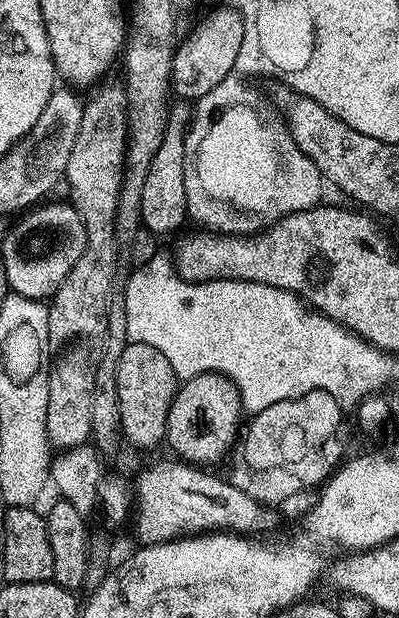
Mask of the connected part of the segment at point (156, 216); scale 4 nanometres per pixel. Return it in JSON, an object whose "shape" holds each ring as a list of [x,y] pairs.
{"shape":[[[179,105],[183,107],[172,106],[167,117],[167,128],[161,137],[161,145],[157,149],[157,153],[153,153],[153,161],[145,164],[147,176],[143,179],[143,188],[139,191],[139,215],[143,218],[142,226],[148,231],[154,232],[156,236],[162,237],[166,231],[175,231],[182,225],[183,219],[185,223],[185,204],[187,202],[187,190],[185,189],[185,181],[182,177],[183,165],[181,162],[181,133],[188,130],[188,126],[192,120],[192,108],[187,105]]]}

